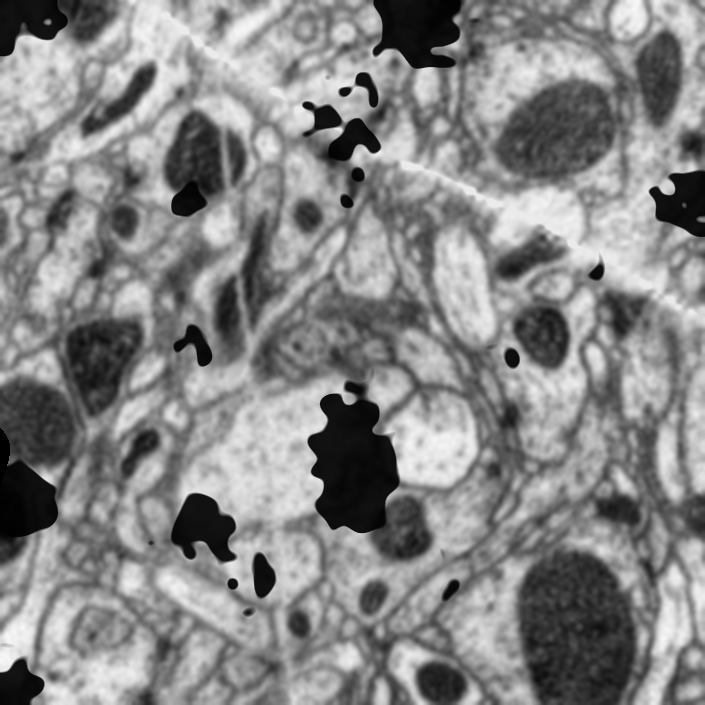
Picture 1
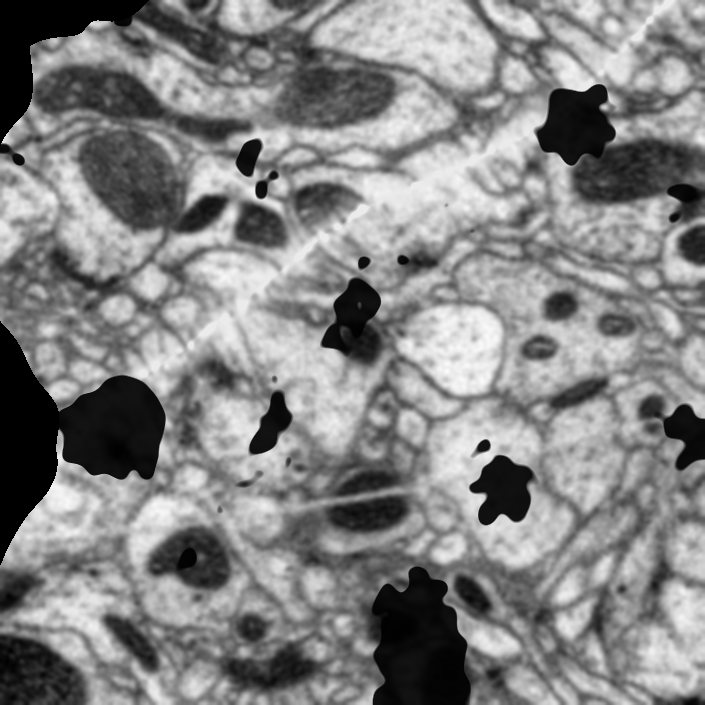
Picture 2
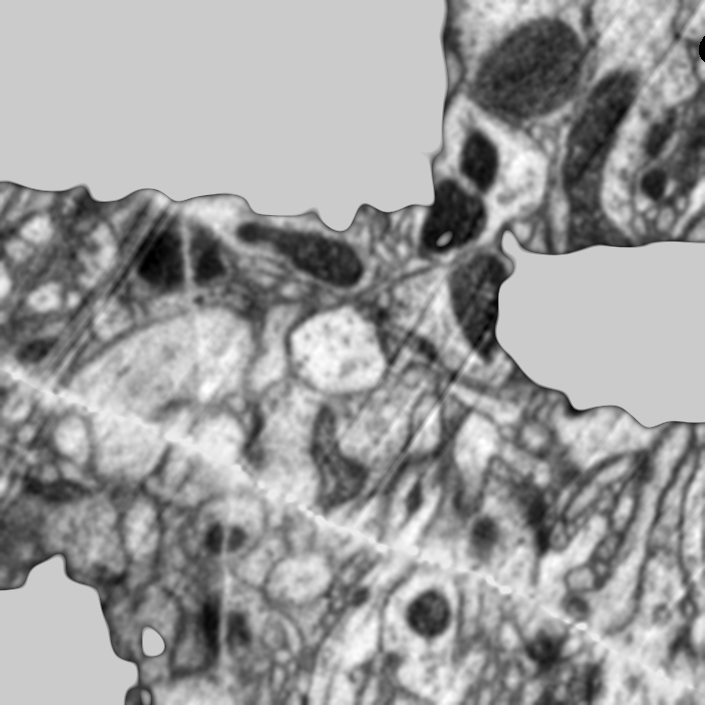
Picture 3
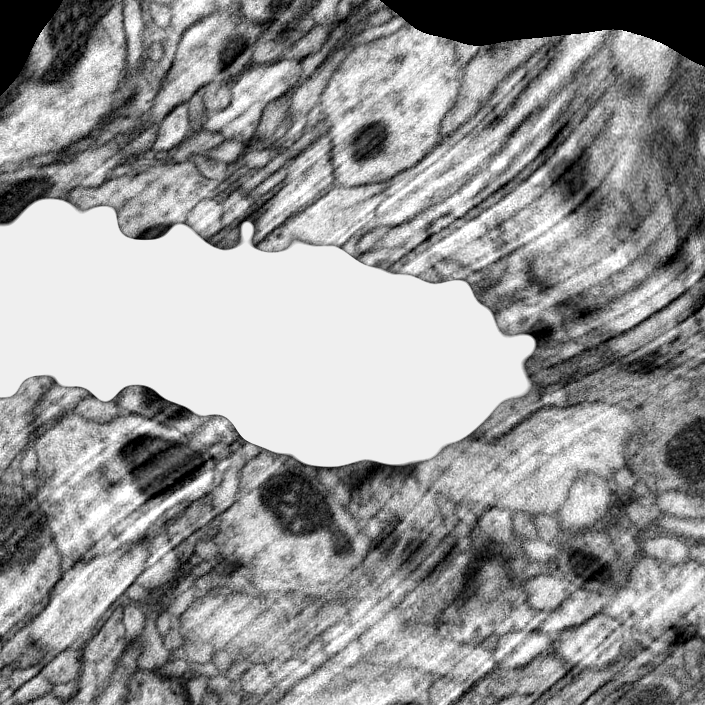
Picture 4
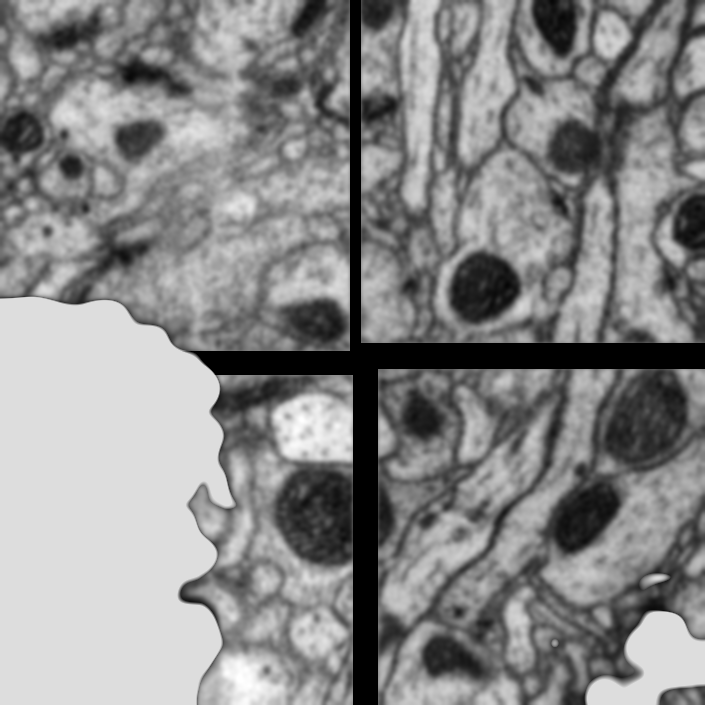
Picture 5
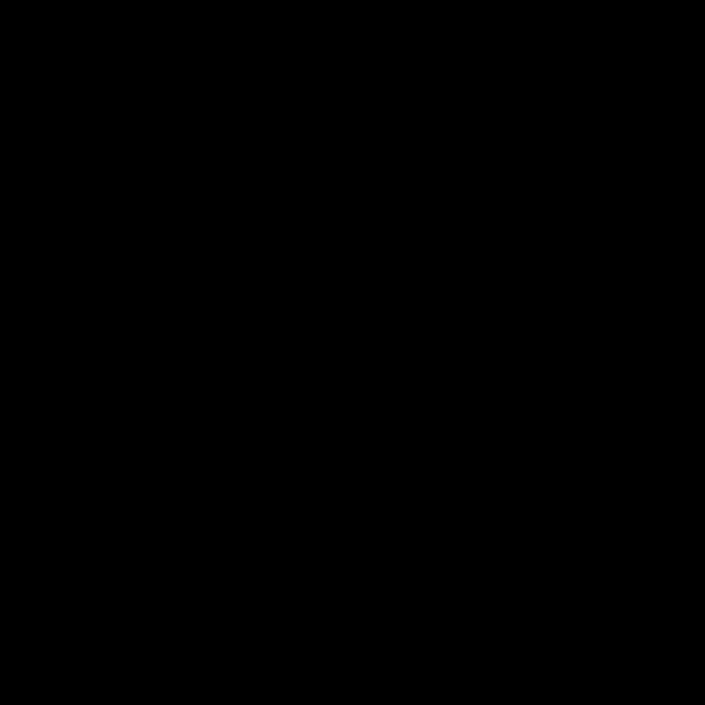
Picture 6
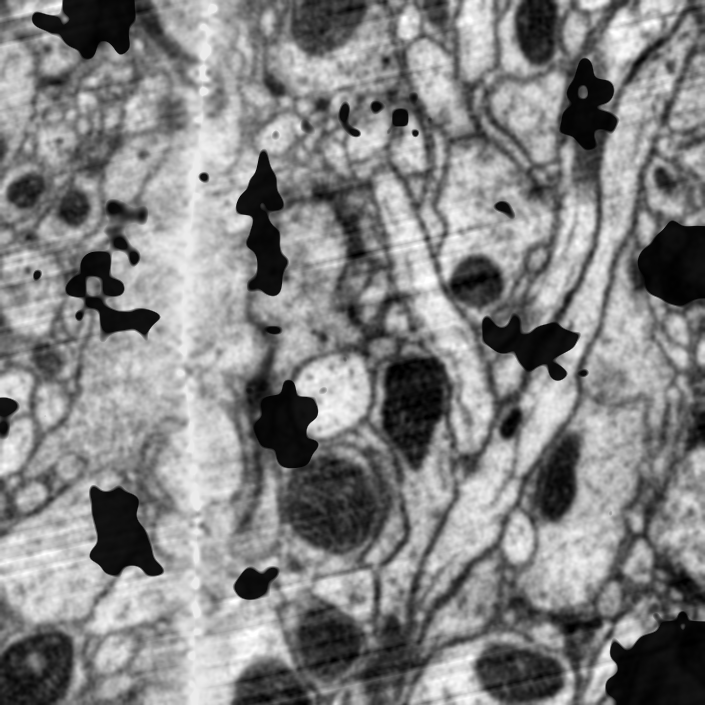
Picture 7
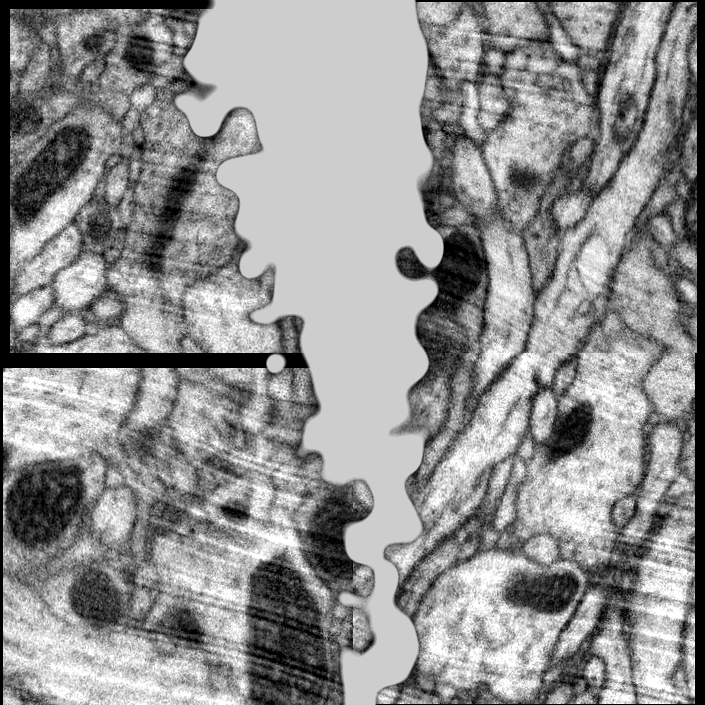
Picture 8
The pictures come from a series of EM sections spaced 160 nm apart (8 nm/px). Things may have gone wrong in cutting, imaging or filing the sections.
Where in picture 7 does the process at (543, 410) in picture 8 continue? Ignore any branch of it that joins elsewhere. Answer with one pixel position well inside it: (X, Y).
(518, 546)

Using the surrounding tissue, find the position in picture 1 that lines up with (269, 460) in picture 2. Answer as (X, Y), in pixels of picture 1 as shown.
(284, 231)

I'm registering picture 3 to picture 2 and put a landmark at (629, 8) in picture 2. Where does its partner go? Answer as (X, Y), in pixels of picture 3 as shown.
(659, 594)

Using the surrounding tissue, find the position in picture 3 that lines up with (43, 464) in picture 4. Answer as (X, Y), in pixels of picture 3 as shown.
(530, 150)

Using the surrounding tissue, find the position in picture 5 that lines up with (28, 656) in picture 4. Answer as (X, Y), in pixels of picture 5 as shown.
(499, 64)

